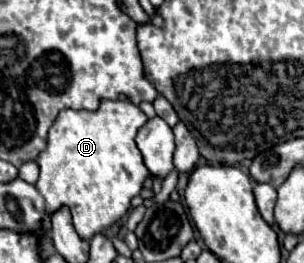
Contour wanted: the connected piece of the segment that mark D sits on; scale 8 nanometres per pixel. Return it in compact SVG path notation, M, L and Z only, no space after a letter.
M101 99L97 111L73 111L73 109L63 109L51 131L49 131L49 141L45 151L39 153L39 167L41 175L35 187L47 201L47 211L53 213L61 205L67 205L73 215L73 225L83 239L91 239L95 233L109 229L113 223L117 223L131 205L131 199L139 195L143 189L143 181L147 179L149 171L145 169L145 163L141 161L141 151L137 149L135 137L137 131L147 123L147 115L133 105L131 101L111 101L111 99Z

